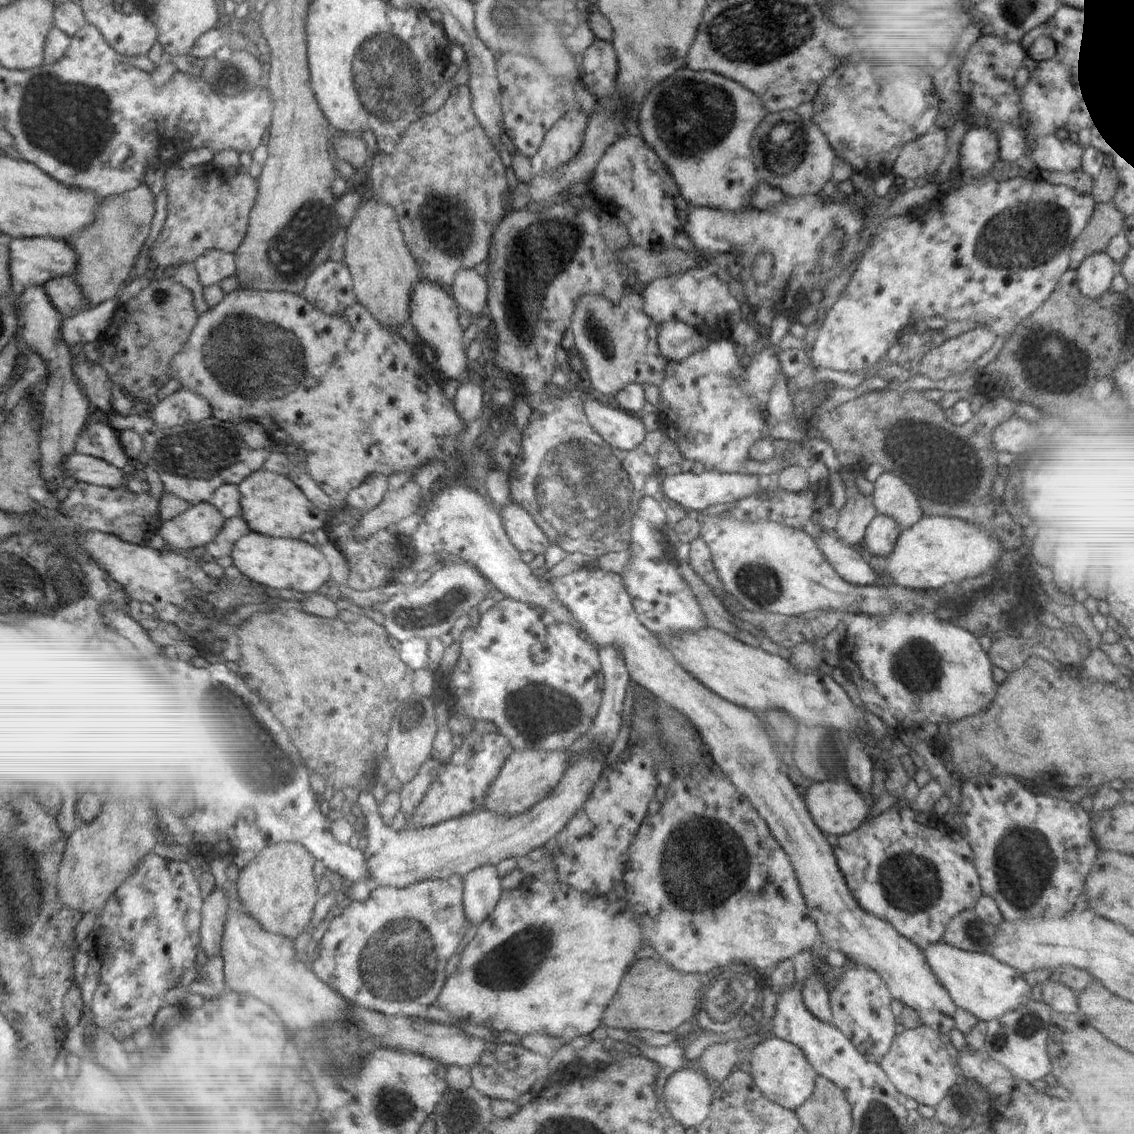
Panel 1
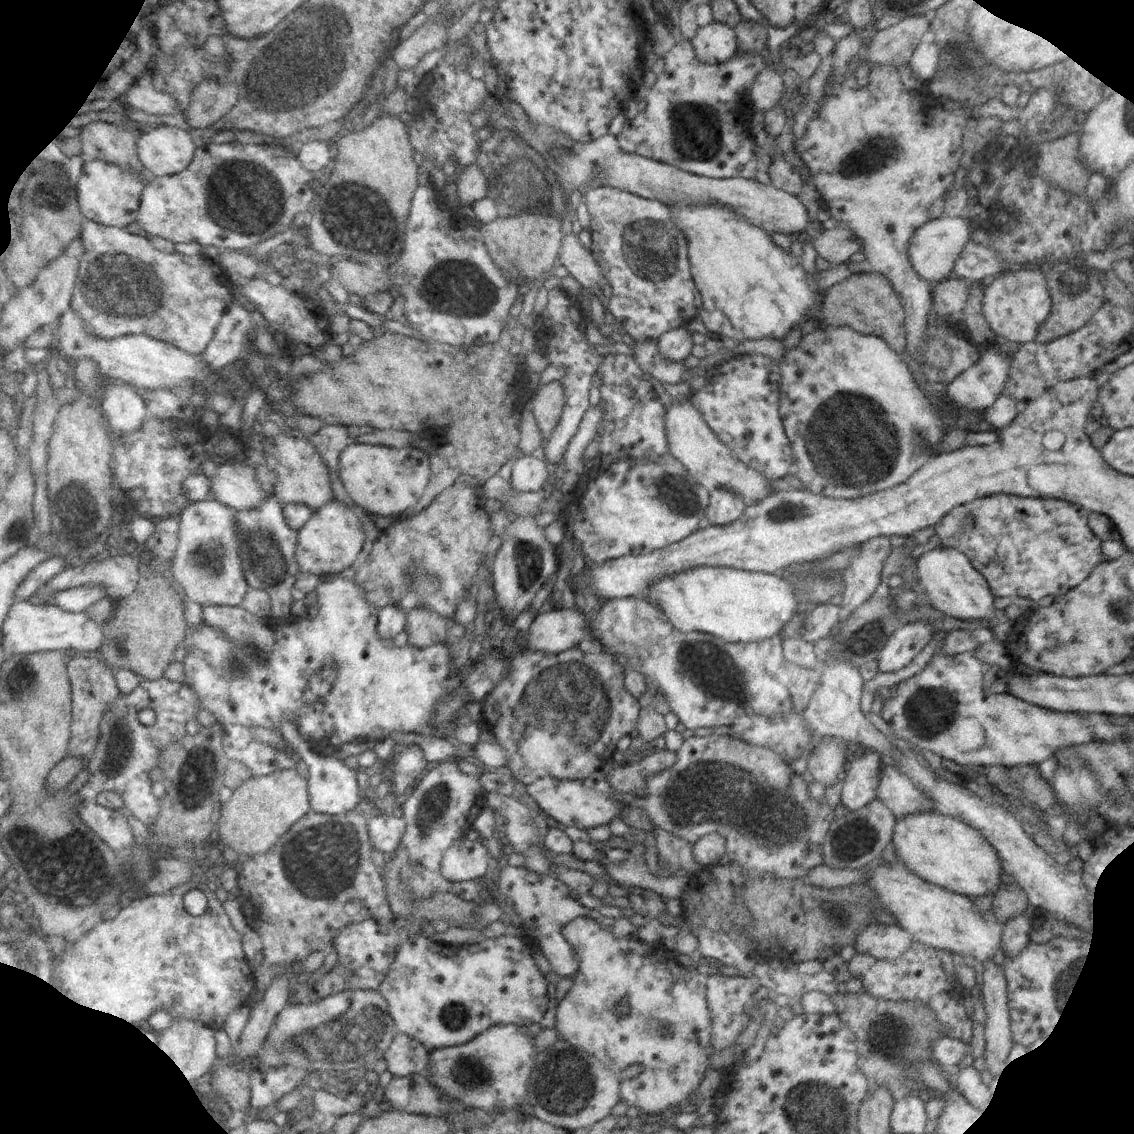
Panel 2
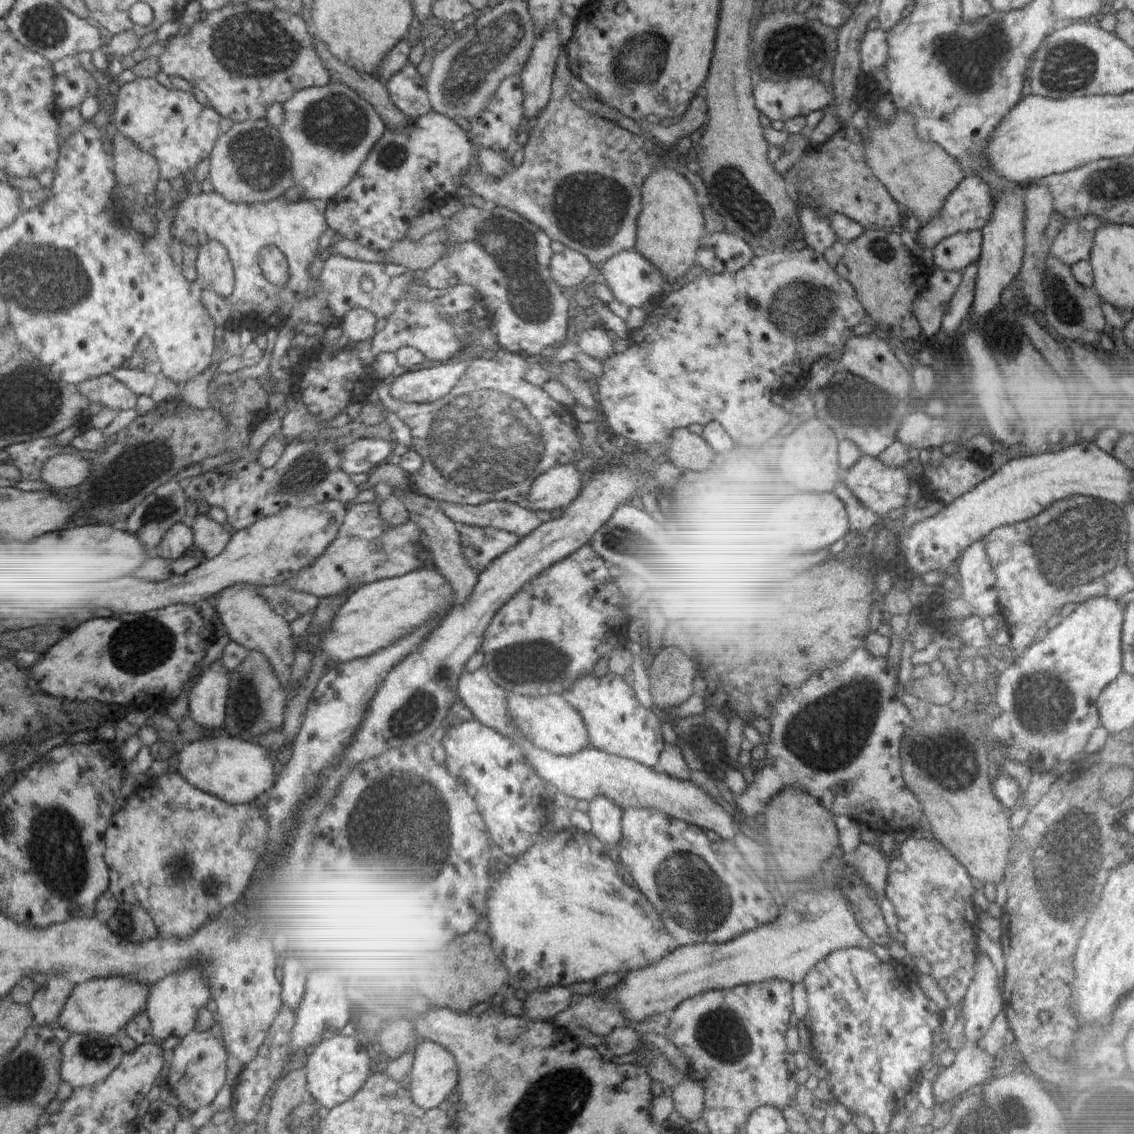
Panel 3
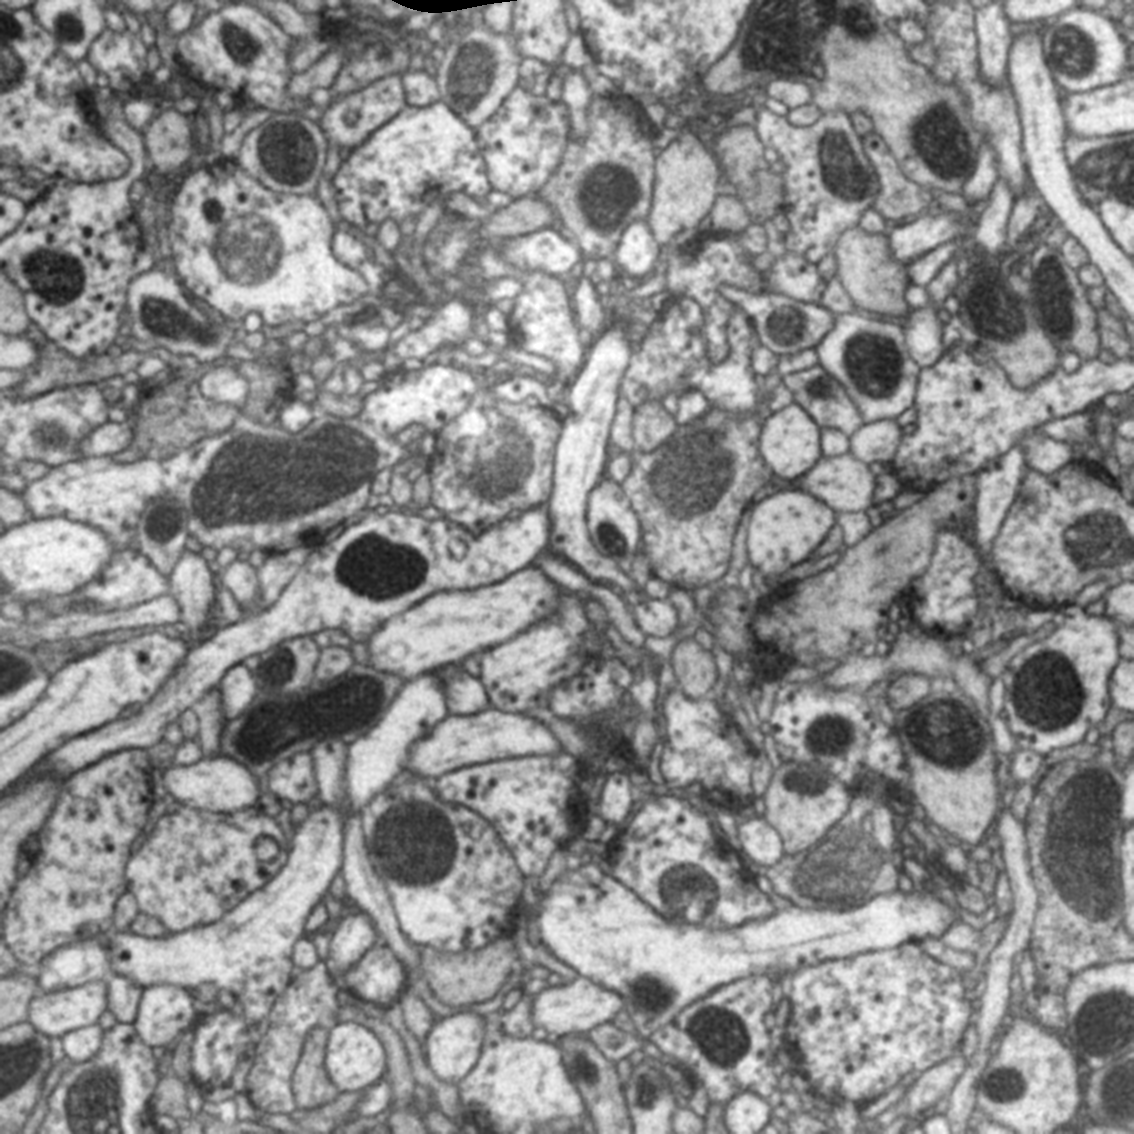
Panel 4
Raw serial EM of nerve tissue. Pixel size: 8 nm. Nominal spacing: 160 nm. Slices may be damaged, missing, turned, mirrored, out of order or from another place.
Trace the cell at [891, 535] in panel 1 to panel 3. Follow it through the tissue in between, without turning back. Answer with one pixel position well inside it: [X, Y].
[178, 541]

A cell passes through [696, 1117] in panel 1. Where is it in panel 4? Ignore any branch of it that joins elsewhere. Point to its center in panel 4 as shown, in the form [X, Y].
[455, 1044]

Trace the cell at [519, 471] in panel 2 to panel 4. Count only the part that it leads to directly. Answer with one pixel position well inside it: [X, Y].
[658, 619]

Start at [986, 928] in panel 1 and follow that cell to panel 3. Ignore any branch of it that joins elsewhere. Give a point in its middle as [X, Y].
[137, 924]

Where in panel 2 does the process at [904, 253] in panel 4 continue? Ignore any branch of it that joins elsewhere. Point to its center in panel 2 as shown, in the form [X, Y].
[28, 628]

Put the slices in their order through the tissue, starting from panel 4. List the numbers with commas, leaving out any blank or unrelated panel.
4, 2, 3, 1

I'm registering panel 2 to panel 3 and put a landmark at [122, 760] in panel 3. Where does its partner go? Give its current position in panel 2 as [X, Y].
[1020, 632]

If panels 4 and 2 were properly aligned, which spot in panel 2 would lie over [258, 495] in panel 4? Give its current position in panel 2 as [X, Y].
[766, 803]

